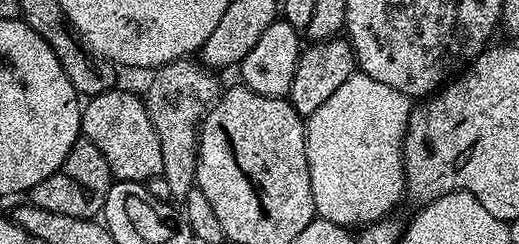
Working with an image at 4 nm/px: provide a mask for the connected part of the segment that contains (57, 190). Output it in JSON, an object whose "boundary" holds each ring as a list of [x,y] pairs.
{"boundary":[[[83,139],[74,143],[66,155],[66,159],[42,183],[38,183],[30,191],[31,204],[42,207],[42,211],[54,211],[58,215],[74,215],[74,219],[96,219],[104,212],[106,195],[113,183],[110,163],[94,147],[94,143]]]}

